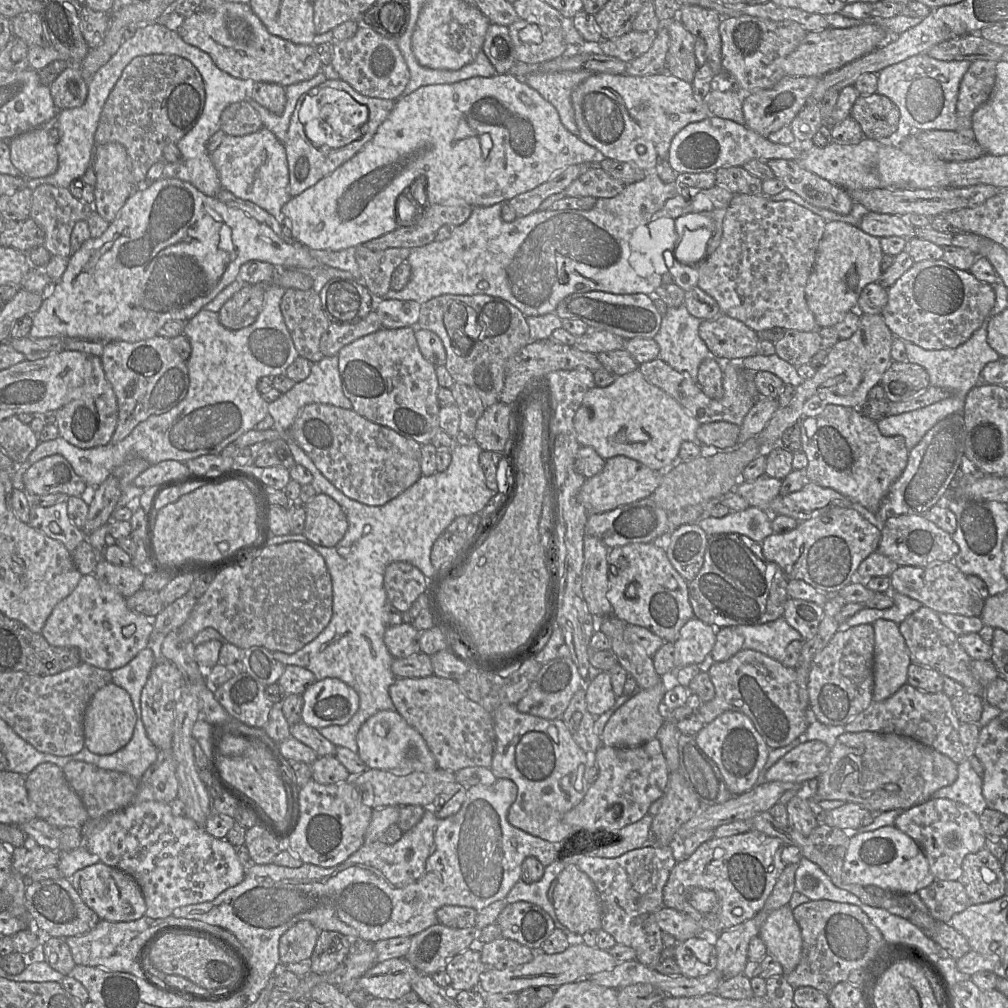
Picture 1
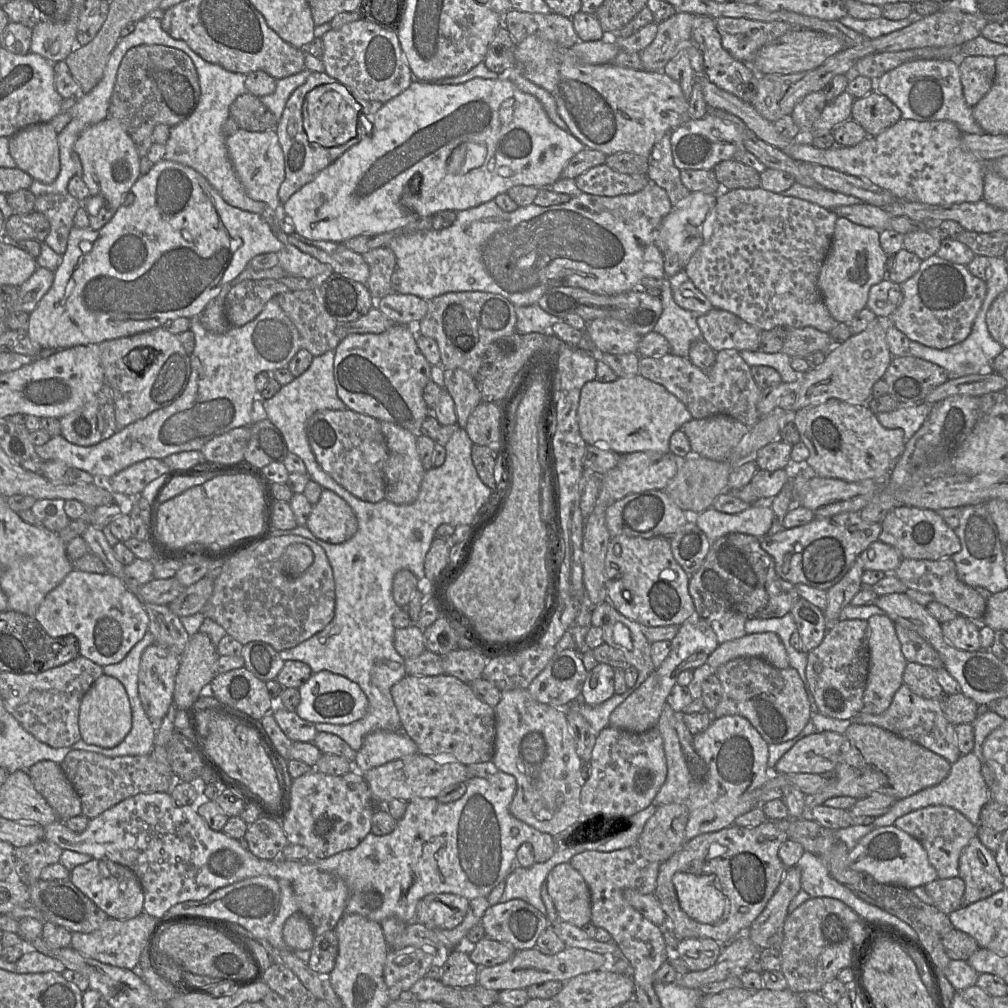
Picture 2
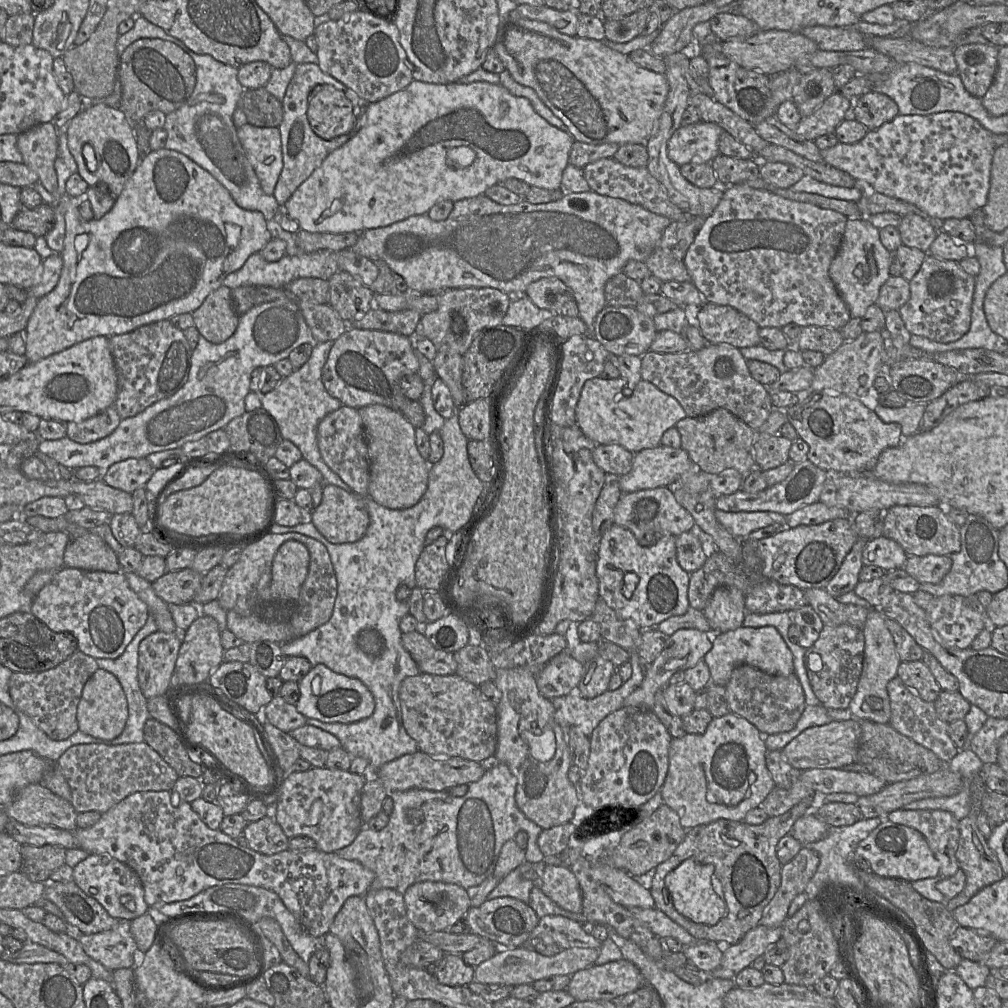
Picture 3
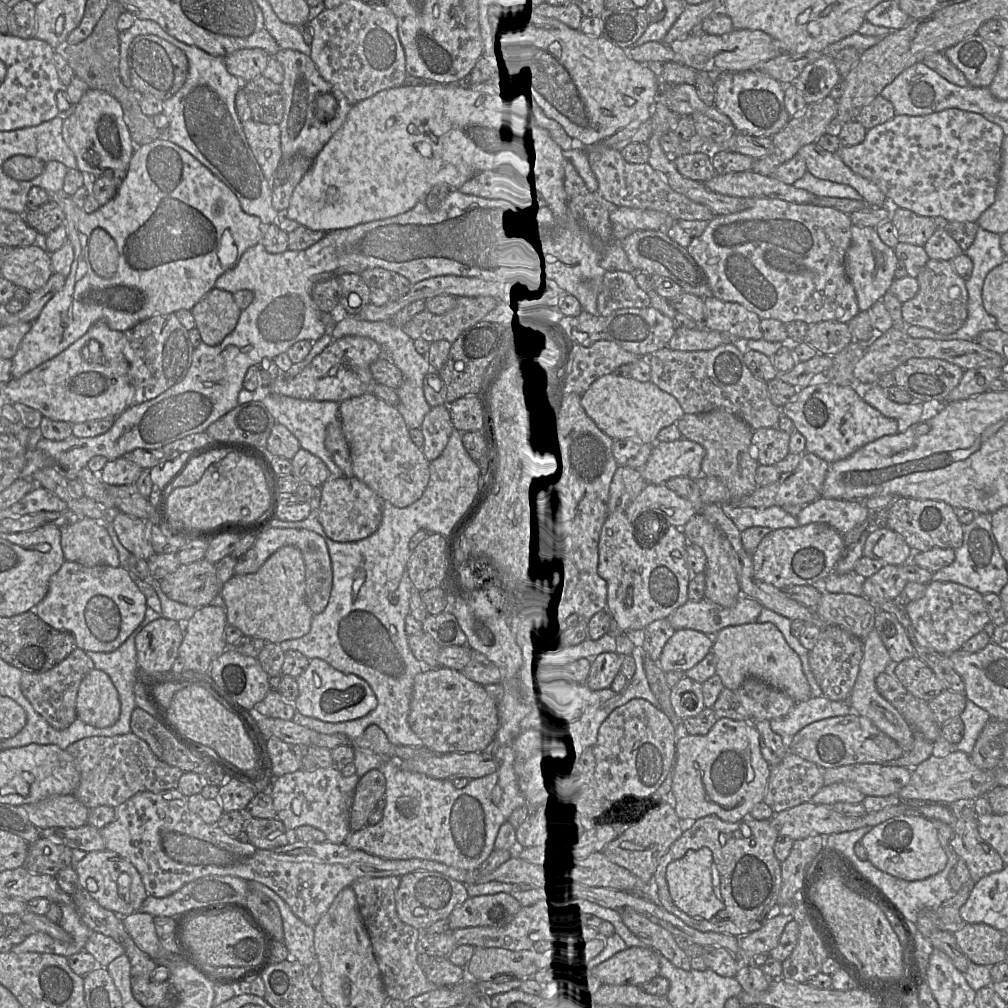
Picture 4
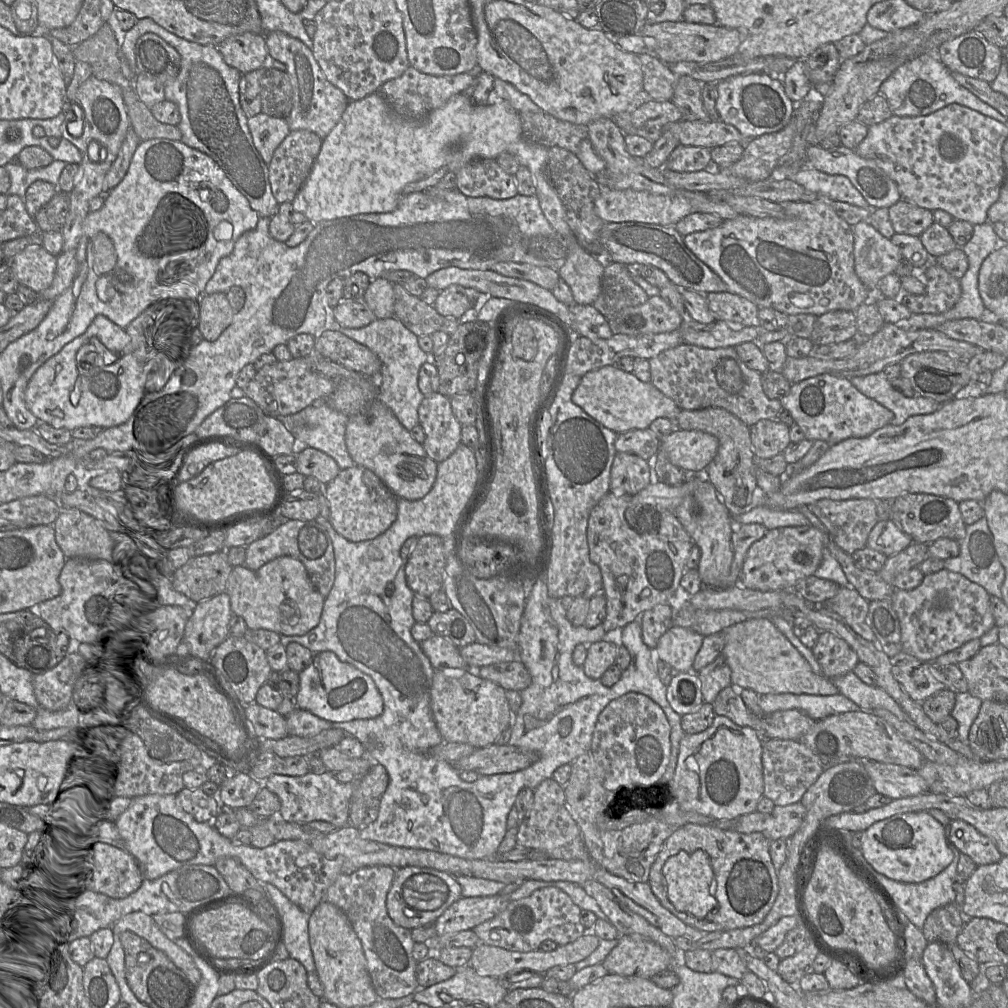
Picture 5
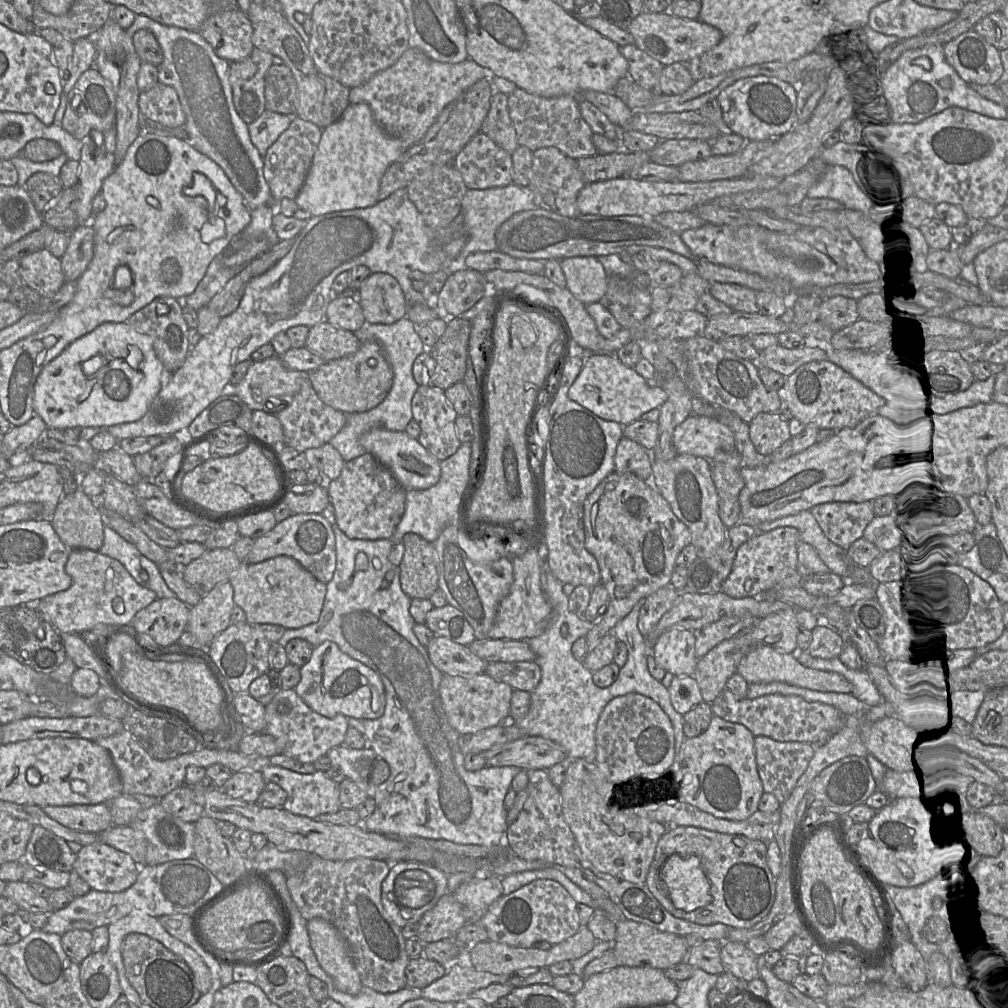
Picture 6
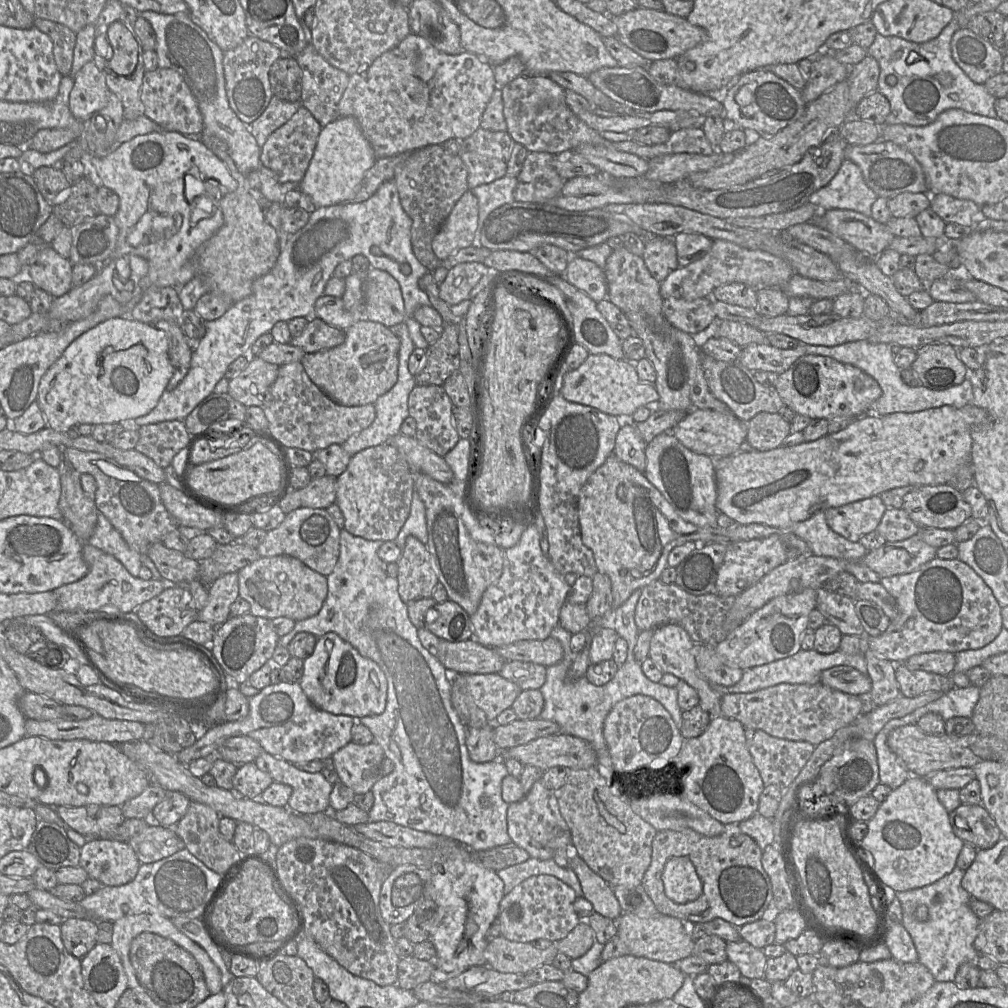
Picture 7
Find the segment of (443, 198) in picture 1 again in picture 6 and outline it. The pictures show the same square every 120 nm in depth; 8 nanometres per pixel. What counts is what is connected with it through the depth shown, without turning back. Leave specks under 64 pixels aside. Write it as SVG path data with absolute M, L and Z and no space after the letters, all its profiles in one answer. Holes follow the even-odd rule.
M367 103L350 104L337 121L323 129L304 184L295 198L298 208L308 211L311 216L320 216L375 205L385 171L405 150L398 140L388 135L377 124ZM569 257L560 260L566 287L583 304L597 303L607 290L608 276L597 257Z

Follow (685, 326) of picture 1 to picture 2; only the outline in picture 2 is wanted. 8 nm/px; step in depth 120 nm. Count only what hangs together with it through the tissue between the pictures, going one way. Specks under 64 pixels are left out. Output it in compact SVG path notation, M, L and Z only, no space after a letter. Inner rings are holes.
M662 279L662 314L653 331L668 340L671 354L689 358L691 344L703 339L697 324L697 315L678 306L673 298L669 279Z

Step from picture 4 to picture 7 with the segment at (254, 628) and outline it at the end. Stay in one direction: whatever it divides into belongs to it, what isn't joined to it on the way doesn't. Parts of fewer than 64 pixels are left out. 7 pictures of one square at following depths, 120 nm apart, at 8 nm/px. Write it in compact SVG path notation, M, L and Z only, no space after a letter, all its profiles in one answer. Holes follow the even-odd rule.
M289 555L260 557L238 572L239 597L250 604L250 613L266 619L288 617L301 621L316 615L328 592L327 577Z

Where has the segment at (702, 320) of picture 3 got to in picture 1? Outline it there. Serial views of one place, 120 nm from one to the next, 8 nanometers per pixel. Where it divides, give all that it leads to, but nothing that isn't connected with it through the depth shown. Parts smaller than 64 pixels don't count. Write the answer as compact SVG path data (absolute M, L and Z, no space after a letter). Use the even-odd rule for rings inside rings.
M720 314L711 320L703 320L699 336L712 356L721 362L739 362L758 354L757 332L741 321Z

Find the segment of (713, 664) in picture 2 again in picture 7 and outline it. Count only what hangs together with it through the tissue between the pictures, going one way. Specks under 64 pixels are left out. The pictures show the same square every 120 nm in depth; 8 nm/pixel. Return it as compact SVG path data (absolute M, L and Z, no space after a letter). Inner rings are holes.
M851 666L831 667L824 670L820 677L824 685L848 694L868 694L872 688L869 676Z

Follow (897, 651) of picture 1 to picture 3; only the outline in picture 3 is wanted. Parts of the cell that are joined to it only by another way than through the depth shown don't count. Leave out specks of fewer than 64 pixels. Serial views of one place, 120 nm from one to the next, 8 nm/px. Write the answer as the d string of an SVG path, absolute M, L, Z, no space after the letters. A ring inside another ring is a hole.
M871 609L868 613L863 633L865 638L863 669L857 690L848 709L857 720L868 720L880 724L888 724L891 717L890 699L887 684L897 677L901 661L897 655L895 642L885 624L886 617L879 609Z

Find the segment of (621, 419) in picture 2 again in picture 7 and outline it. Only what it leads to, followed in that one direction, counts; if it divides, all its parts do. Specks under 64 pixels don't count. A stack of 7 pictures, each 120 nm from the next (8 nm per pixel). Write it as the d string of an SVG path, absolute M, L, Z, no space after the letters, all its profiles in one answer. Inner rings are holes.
M590 354L577 369L566 373L559 393L567 401L587 405L614 416L632 416L639 407L659 401L655 383L642 381L634 363L606 354Z

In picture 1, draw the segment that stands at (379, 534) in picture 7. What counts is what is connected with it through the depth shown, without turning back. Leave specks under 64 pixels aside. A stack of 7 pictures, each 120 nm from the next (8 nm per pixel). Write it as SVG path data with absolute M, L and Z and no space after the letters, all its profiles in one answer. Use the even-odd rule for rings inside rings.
M318 492L304 504L304 508L306 520L303 535L317 545L337 545L348 529L348 520L342 507L329 495Z

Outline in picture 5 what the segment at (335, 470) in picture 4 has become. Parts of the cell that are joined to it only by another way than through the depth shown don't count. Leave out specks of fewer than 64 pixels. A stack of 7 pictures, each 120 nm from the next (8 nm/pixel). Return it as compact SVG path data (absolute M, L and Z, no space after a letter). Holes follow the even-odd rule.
M324 402L312 404L303 410L286 416L273 416L279 419L298 441L299 446L309 446L332 457L341 470L355 466L345 443L345 431L349 416L331 408Z

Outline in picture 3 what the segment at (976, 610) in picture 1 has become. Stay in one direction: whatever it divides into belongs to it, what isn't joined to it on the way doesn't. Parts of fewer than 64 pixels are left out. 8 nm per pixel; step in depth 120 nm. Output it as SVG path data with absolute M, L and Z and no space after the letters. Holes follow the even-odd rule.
M909 556L903 569L919 583L939 584L952 567L950 556Z

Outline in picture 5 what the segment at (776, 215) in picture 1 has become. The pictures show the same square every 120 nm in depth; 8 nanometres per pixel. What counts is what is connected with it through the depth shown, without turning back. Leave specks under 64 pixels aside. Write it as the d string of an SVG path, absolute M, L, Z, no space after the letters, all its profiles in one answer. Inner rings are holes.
M784 202L781 204L785 211L785 217L782 219L739 215L734 219L724 220L719 227L701 232L694 232L684 236L684 243L699 260L706 264L723 280L727 286L728 292L746 298L758 308L772 308L788 316L812 314L819 317L822 314L834 310L855 311L861 304L870 301L872 299L872 293L875 291L871 291L860 281L854 269L854 235L852 226L838 216L827 203Z

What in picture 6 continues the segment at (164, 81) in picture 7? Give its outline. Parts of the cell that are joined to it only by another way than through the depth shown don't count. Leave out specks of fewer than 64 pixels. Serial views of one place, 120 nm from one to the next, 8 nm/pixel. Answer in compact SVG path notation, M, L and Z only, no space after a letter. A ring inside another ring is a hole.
M161 82L140 93L139 109L143 118L163 126L179 127L186 123L186 115L176 90Z

